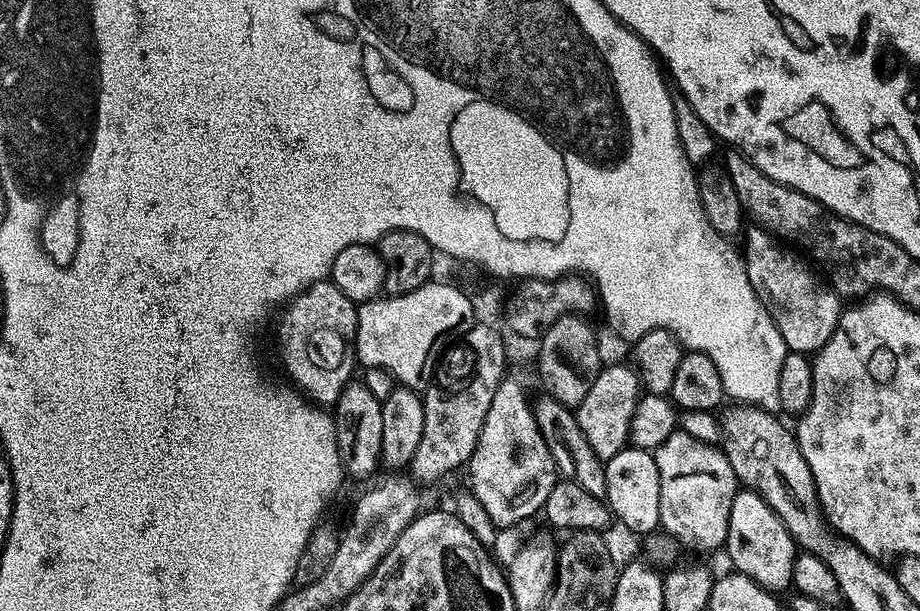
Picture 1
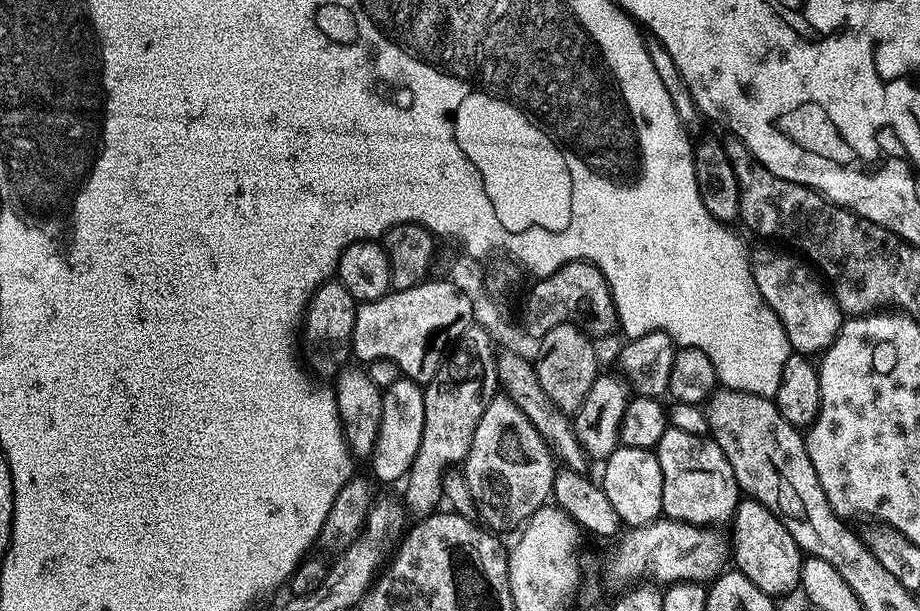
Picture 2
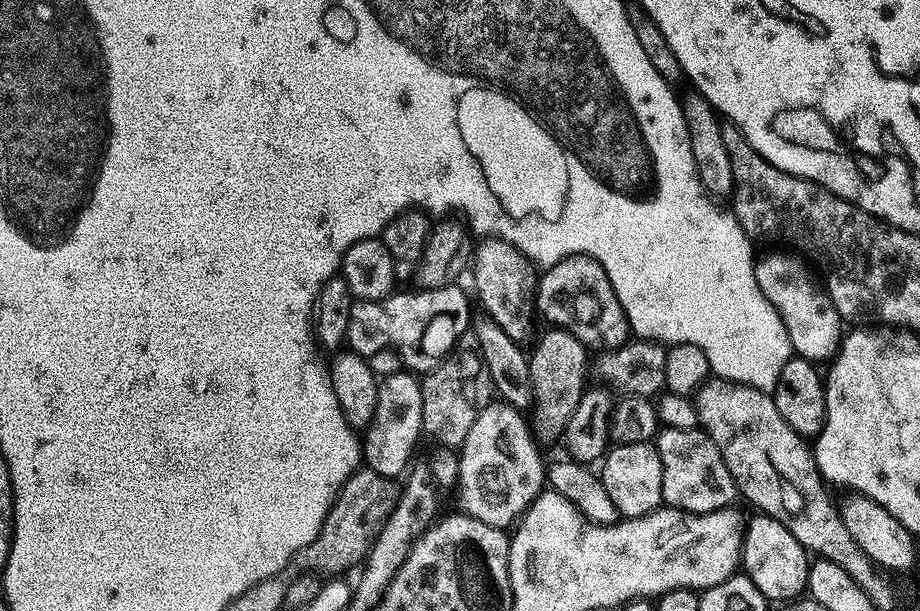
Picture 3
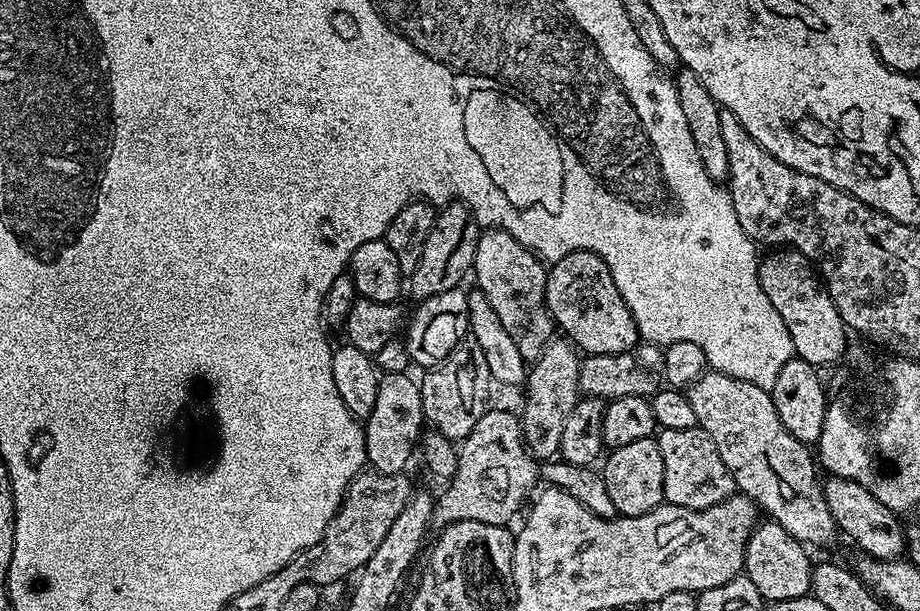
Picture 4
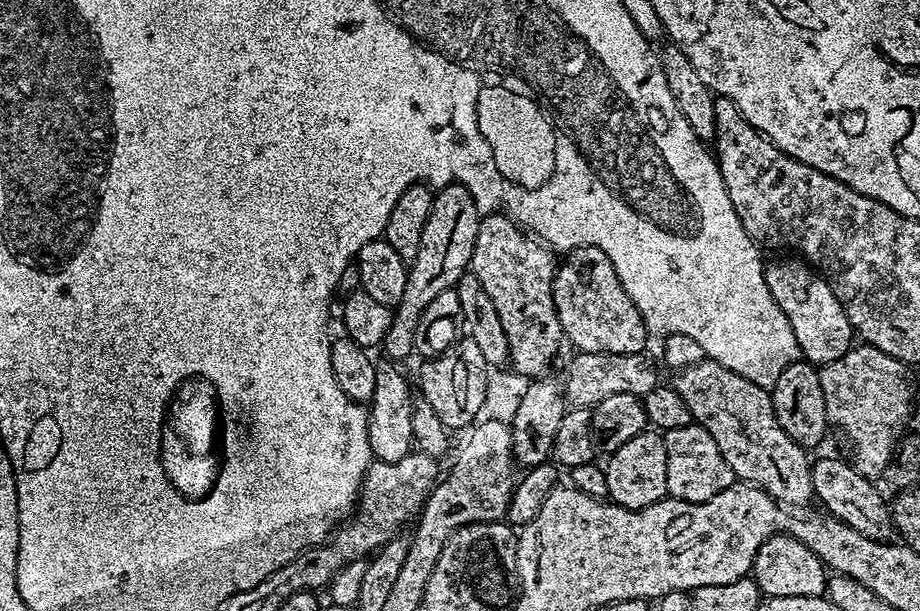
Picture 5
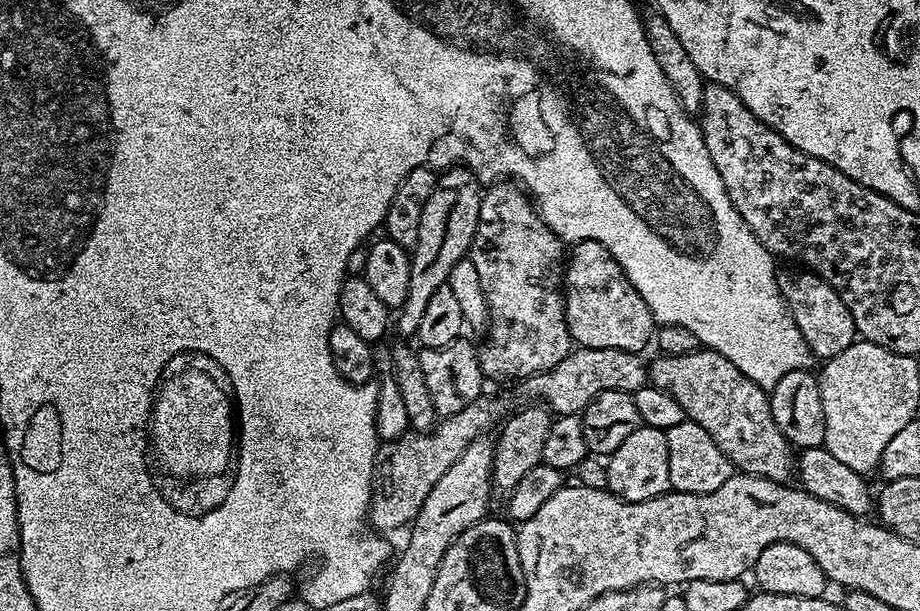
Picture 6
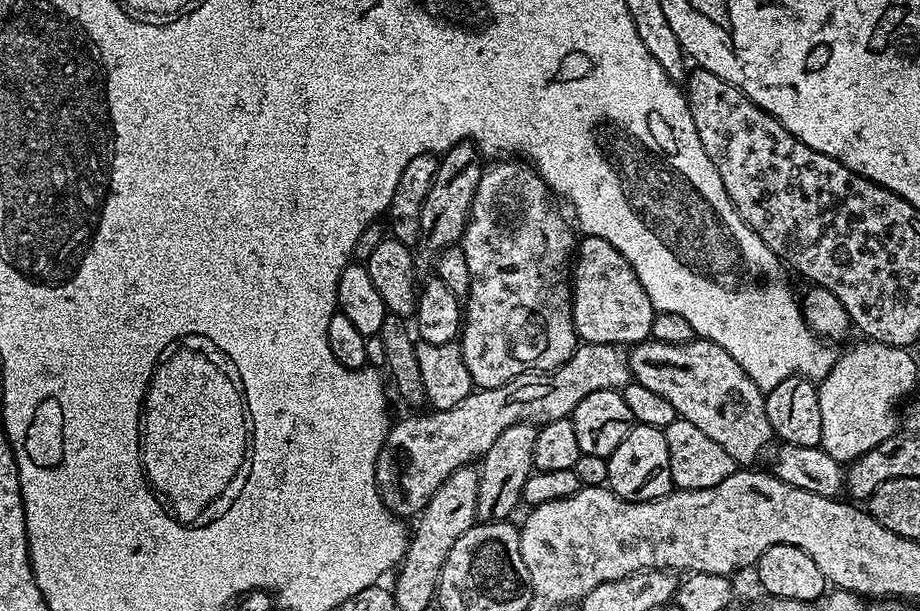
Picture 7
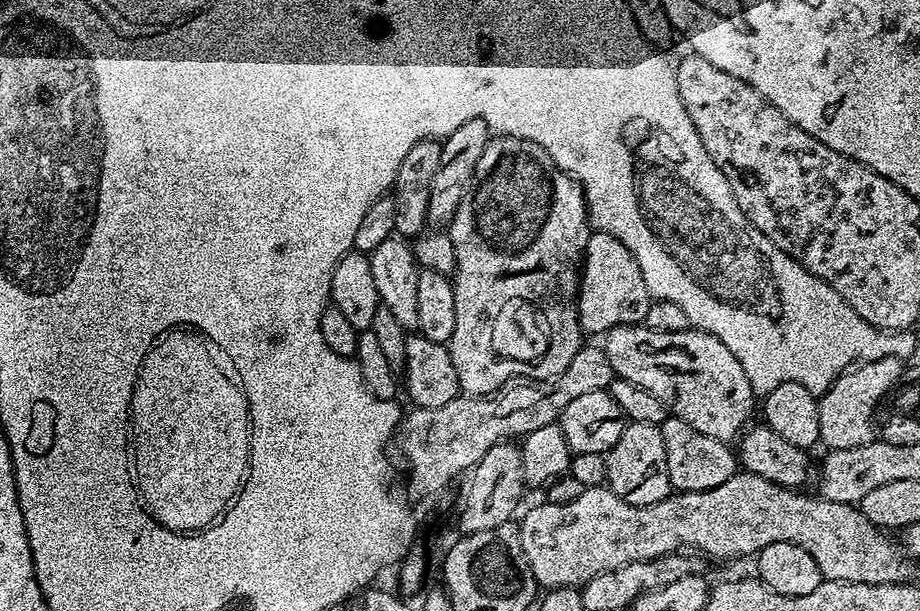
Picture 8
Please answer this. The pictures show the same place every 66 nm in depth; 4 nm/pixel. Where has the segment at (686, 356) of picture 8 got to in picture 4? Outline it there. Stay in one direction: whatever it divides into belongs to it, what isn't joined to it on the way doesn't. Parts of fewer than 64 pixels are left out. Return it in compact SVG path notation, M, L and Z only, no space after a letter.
M708 370L688 385L686 395L697 425L718 446L726 470L730 470L732 481L743 495L749 496L763 511L765 508L775 523L805 545L828 544L838 536L824 497L822 476L816 473L817 461L813 453L812 456L808 453L809 445L795 440L790 430L782 426L769 389Z

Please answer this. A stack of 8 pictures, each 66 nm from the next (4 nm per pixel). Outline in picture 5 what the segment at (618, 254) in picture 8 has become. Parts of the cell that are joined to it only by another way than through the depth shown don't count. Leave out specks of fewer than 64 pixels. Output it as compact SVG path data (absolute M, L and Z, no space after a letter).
M582 246L573 248L559 261L556 277L552 280L552 297L556 313L560 319L563 335L573 344L573 349L582 352L609 352L610 354L640 354L645 351L650 333L642 322L642 314L638 306L626 294L618 274L614 270L614 262L602 254L598 246Z

